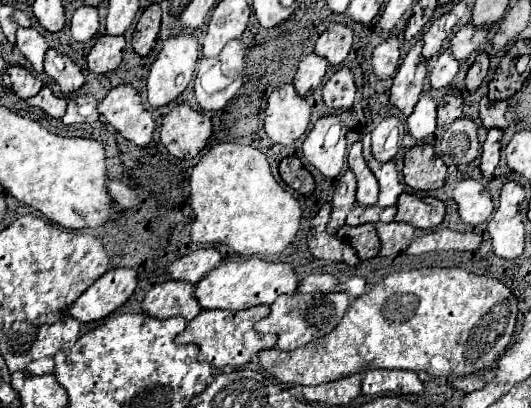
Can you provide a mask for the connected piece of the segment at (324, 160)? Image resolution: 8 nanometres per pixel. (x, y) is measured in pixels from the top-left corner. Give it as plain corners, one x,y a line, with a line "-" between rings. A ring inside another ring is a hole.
335,114
321,116
303,140
303,156
325,178
337,178
345,162
347,128

